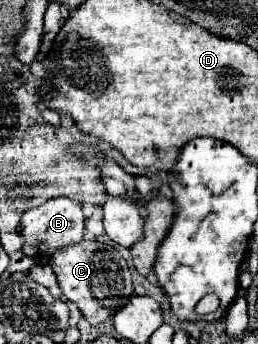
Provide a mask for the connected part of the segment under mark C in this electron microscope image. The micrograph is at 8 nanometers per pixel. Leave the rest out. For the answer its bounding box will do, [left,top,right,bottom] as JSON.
[48,240,134,324]

